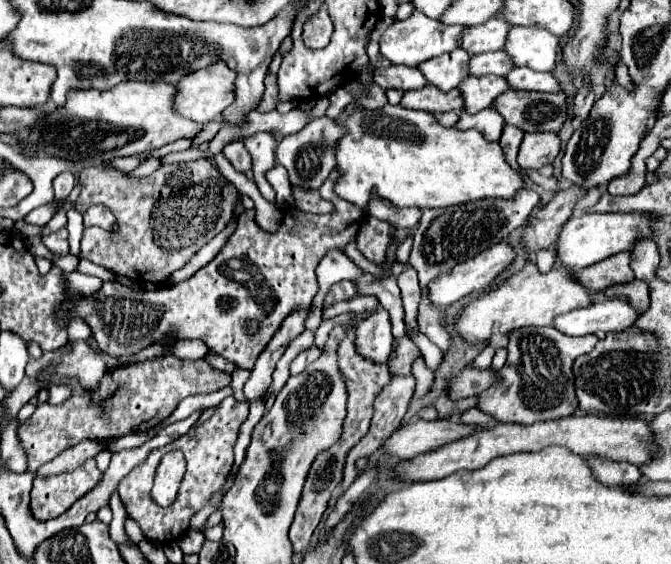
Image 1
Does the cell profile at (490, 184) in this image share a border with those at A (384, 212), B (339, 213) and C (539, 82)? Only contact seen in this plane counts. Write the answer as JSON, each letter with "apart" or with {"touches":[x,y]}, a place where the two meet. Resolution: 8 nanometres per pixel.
{"A":{"touches":[390,203]},"B":{"touches":[344,198]},"C":"apart"}

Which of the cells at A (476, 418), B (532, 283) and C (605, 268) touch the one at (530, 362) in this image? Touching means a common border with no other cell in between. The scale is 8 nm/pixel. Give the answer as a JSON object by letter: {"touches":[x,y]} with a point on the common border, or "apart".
{"A":{"touches":[485,412]},"B":{"touches":[529,327]},"C":"apart"}

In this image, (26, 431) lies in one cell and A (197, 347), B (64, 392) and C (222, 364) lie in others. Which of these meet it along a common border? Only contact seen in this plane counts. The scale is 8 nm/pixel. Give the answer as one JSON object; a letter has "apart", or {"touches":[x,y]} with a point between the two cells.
{"A":{"touches":[184,359]},"B":{"touches":[67,398]},"C":{"touches":[215,368]}}

